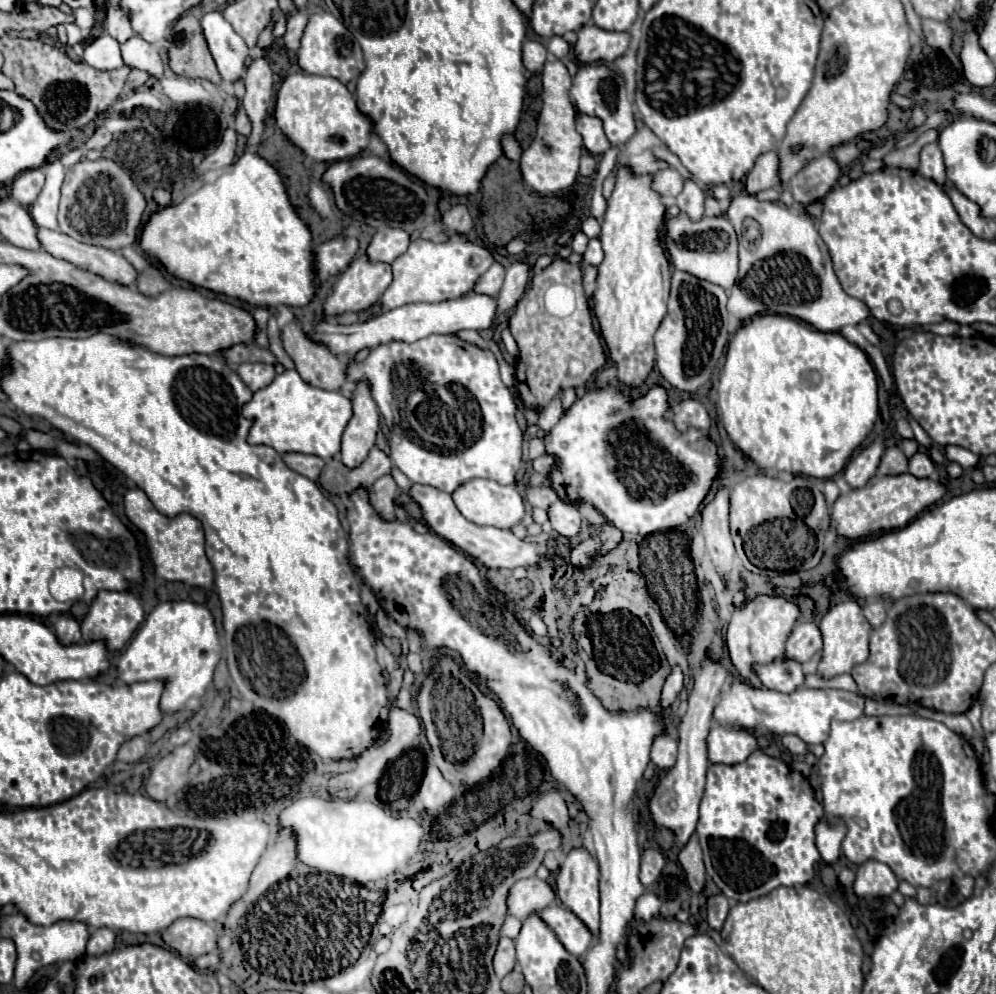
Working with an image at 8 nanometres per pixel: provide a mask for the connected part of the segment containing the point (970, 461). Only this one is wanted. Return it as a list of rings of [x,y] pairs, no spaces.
[[[946,446],[944,452],[946,452],[948,460],[958,462],[964,470],[968,470],[968,468],[978,468],[978,466],[980,466],[980,458],[978,458],[974,452],[966,450],[966,448],[960,448],[960,446]]]

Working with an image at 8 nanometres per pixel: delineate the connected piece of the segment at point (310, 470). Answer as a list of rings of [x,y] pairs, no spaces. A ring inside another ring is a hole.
[[[284,454],[282,456],[284,462],[298,474],[310,478],[310,480],[318,480],[320,474],[322,474],[322,468],[324,468],[324,460],[318,458],[318,456],[310,456],[310,454]]]

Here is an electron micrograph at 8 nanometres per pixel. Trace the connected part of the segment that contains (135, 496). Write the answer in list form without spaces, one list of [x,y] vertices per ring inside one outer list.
[[[130,488],[124,494],[124,512],[128,520],[144,534],[146,546],[154,564],[154,574],[158,578],[176,580],[176,582],[184,582],[188,586],[198,586],[206,590],[212,588],[214,576],[212,576],[212,566],[204,552],[204,530],[196,518],[188,514],[166,518],[154,508],[150,498],[140,488]]]

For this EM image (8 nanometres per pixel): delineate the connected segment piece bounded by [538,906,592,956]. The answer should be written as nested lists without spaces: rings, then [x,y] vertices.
[[[548,906],[544,908],[538,918],[542,918],[542,922],[546,922],[554,934],[558,936],[558,940],[562,942],[562,946],[574,954],[574,956],[582,956],[590,944],[592,944],[592,934],[588,932],[588,928],[564,906]]]

